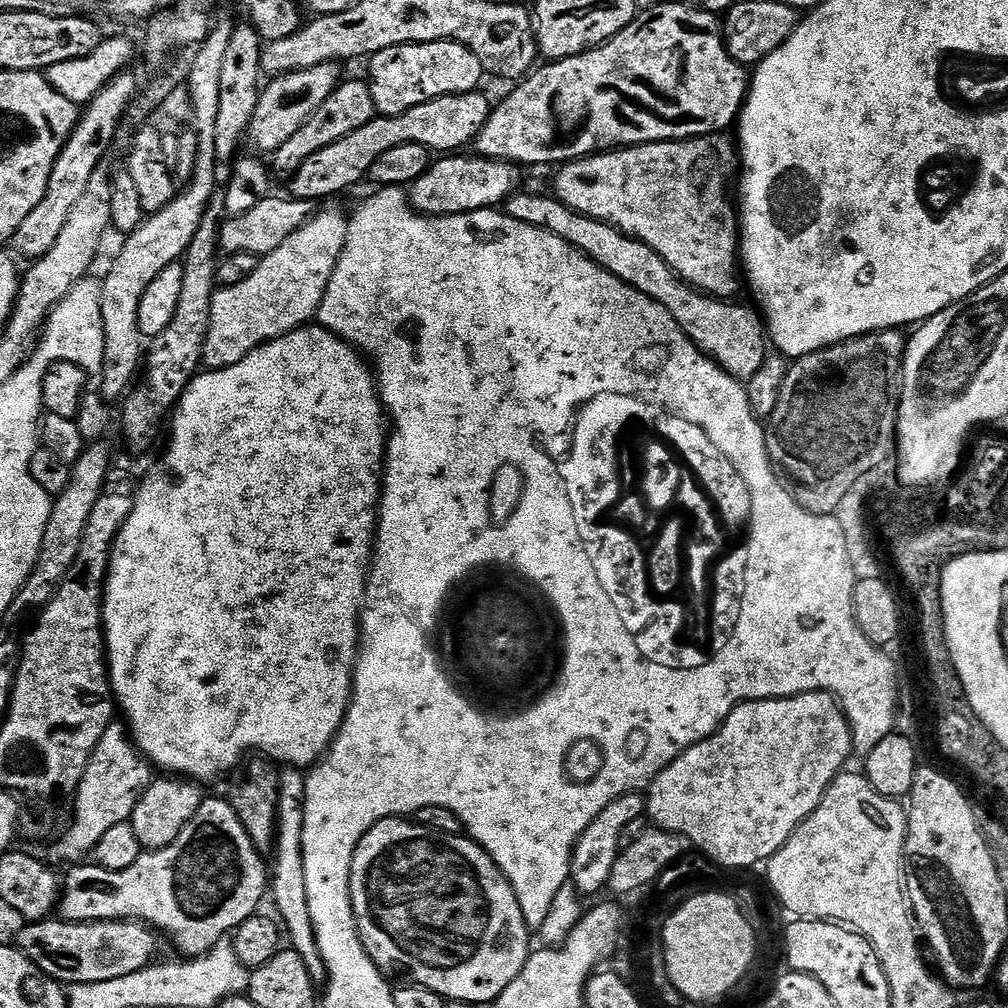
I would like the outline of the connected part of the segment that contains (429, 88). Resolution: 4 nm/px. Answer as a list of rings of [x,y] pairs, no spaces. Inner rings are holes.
[[[453,40],[394,46],[373,52],[370,63],[366,83],[381,116],[397,116],[439,96],[477,91],[481,87],[480,79],[486,76],[482,62],[478,62],[476,55]]]

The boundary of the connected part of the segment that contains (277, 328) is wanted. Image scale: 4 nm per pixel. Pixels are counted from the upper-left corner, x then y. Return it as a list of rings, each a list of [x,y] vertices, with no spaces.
[[[317,211],[278,250],[260,257],[258,270],[238,286],[220,288],[212,296],[203,363],[209,369],[229,368],[258,346],[305,327],[320,311],[326,286],[346,246],[347,215]]]

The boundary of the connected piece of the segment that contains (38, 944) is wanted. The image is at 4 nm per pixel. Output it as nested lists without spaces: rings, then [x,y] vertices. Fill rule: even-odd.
[[[49,918],[28,922],[14,941],[15,947],[34,966],[38,966],[51,980],[59,980],[61,985],[97,984],[98,982],[114,982],[114,978],[126,978],[126,974],[134,974],[138,970],[149,967],[157,959],[156,936],[149,925],[135,920],[65,920]]]

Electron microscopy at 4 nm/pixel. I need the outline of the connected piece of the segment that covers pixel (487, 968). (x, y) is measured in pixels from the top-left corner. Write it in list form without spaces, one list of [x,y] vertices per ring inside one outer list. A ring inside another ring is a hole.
[[[393,818],[378,822],[364,835],[362,842],[358,842],[356,847],[350,874],[350,894],[356,928],[360,932],[360,941],[368,957],[376,963],[376,967],[389,977],[404,976],[400,978],[407,978],[413,984],[426,986],[439,996],[443,996],[445,1001],[461,1000],[462,1002],[474,1002],[477,1006],[491,1005],[493,1000],[500,997],[502,990],[506,990],[506,986],[510,986],[510,982],[518,978],[522,966],[526,966],[528,961],[530,930],[522,918],[518,898],[508,879],[500,873],[500,867],[492,861],[492,855],[467,835],[437,838],[429,828],[424,828],[408,818]]]

